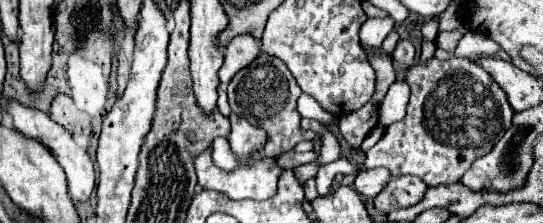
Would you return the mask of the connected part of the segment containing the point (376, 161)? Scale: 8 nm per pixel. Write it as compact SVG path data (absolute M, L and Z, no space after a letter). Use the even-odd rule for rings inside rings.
M430 58L406 70L406 84L412 90L404 120L390 124L384 136L366 152L362 164L352 164L344 158L322 166L316 174L316 190L326 196L332 178L346 172L362 172L384 166L392 176L412 174L422 178L428 186L460 182L470 164L488 154L490 148L510 128L514 110L498 84L490 84L490 76L468 58L438 60Z

